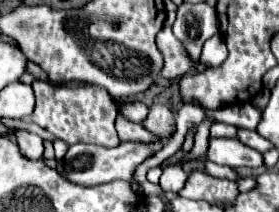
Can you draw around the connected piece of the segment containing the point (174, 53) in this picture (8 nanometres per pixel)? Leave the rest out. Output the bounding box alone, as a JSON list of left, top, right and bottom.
[157,26,197,80]

